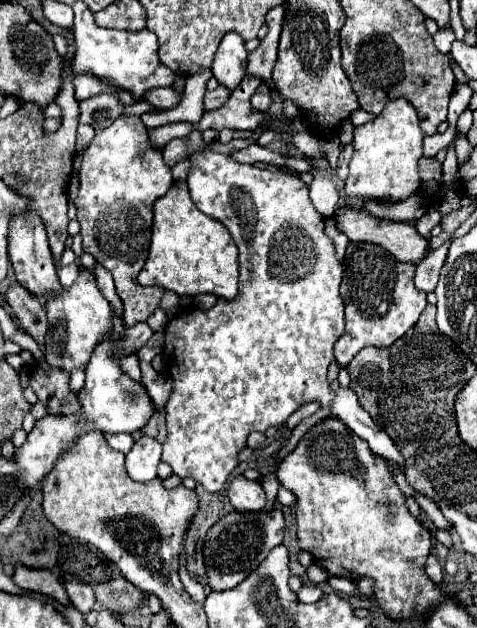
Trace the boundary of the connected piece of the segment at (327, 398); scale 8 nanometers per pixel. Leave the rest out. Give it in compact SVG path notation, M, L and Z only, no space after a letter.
M215 151L193 153L193 155L189 155L189 161L191 161L191 173L189 173L187 183L191 185L189 191L191 191L193 203L205 215L221 221L229 229L229 233L231 233L231 237L233 237L233 241L235 241L235 245L239 249L239 293L237 293L237 297L233 301L229 301L229 303L217 303L209 311L197 311L195 307L193 309L187 309L187 311L181 311L165 327L165 351L163 351L165 357L163 357L163 363L165 363L165 369L169 371L169 375L173 379L173 391L171 391L171 395L169 395L167 403L165 403L167 439L163 443L163 457L161 457L161 461L169 463L173 467L173 471L175 471L175 475L179 475L181 479L191 477L197 483L201 483L209 493L219 493L219 491L225 489L231 471L237 467L237 455L245 447L247 435L251 431L267 431L269 427L281 427L281 425L287 423L289 415L295 413L301 405L311 403L311 401L319 401L323 407L325 405L333 407L333 416L339 417L341 421L345 421L355 435L359 435L361 439L365 439L369 443L369 447L371 447L373 453L377 453L379 457L385 457L385 459L393 461L401 469L401 473L405 473L405 459L403 459L403 455L399 453L399 449L395 447L395 443L391 441L391 437L371 419L371 415L361 409L355 392L351 388L340 388L336 392L329 389L327 369L329 369L329 363L335 359L333 357L333 345L335 345L335 341L345 331L343 301L341 301L341 295L339 295L339 283L341 283L341 271L343 271L343 267L341 267L341 259L337 257L337 251L335 251L333 241L325 235L325 217L315 211L315 207L313 207L313 203L309 199L307 185L299 177L293 177L289 173L259 169L255 165L241 165L241 163L233 161L231 157L221 155L221 153L215 153Z

